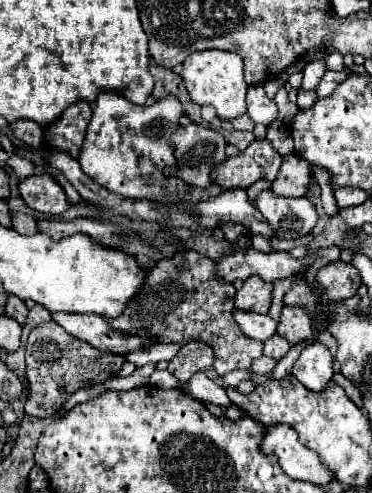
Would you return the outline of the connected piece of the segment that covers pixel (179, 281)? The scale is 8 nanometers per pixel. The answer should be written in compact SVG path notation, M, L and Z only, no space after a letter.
M178 251L170 259L162 259L148 271L142 291L130 301L130 307L108 323L122 333L152 337L158 343L188 343L204 341L214 349L214 369L224 375L234 369L250 369L252 361L262 357L264 343L242 335L232 319L234 285L216 279L218 263L198 251Z

